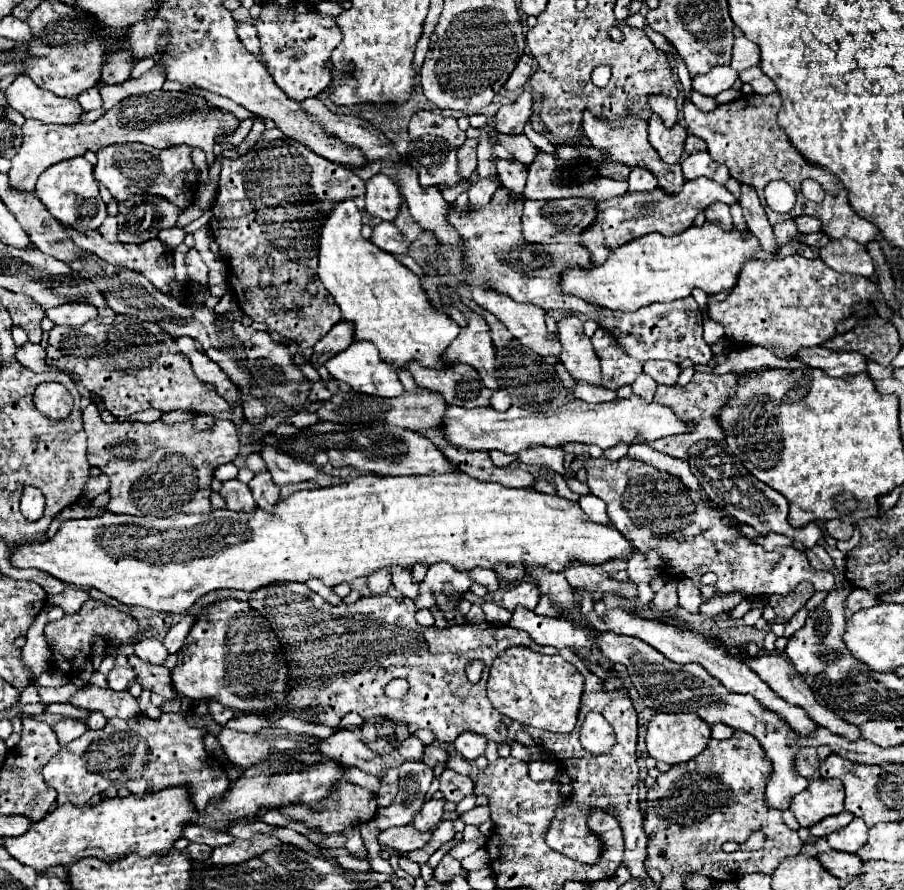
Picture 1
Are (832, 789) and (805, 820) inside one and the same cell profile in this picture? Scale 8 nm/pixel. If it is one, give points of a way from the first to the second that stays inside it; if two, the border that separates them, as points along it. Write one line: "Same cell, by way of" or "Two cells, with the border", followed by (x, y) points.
Same cell, by way of (826, 799)

